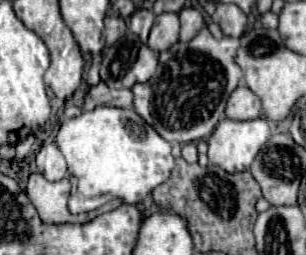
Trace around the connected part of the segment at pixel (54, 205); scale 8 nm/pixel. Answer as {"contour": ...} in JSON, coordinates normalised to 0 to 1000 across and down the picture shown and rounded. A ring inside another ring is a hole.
{"contour":[[[98,682],[92,729],[85,729],[85,761],[98,776],[98,792],[118,808],[131,855],[144,878],[209,878],[209,871],[235,871],[235,878],[275,878],[294,871],[307,855],[320,855],[340,831],[373,824],[379,808],[392,808],[392,784],[353,792],[333,816],[314,816],[301,831],[275,831],[275,839],[229,839],[222,831],[222,706],[190,706],[190,714],[157,714],[137,682]]]}

